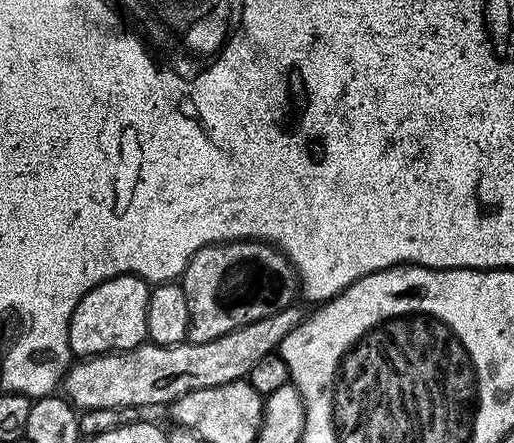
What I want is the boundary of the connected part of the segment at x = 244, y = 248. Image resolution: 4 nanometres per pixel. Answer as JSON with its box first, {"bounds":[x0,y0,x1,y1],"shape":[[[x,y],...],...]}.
{"bounds":[181,240,301,342],"shape":[[[258,240],[216,242],[213,246],[201,248],[191,257],[189,264],[183,270],[181,285],[185,292],[185,300],[189,300],[187,337],[193,342],[217,340],[217,336],[225,336],[225,332],[233,332],[245,324],[265,320],[265,316],[273,316],[285,307],[292,305],[301,290],[295,268],[287,259],[287,255],[278,250],[276,246],[271,245],[270,242]]]}

